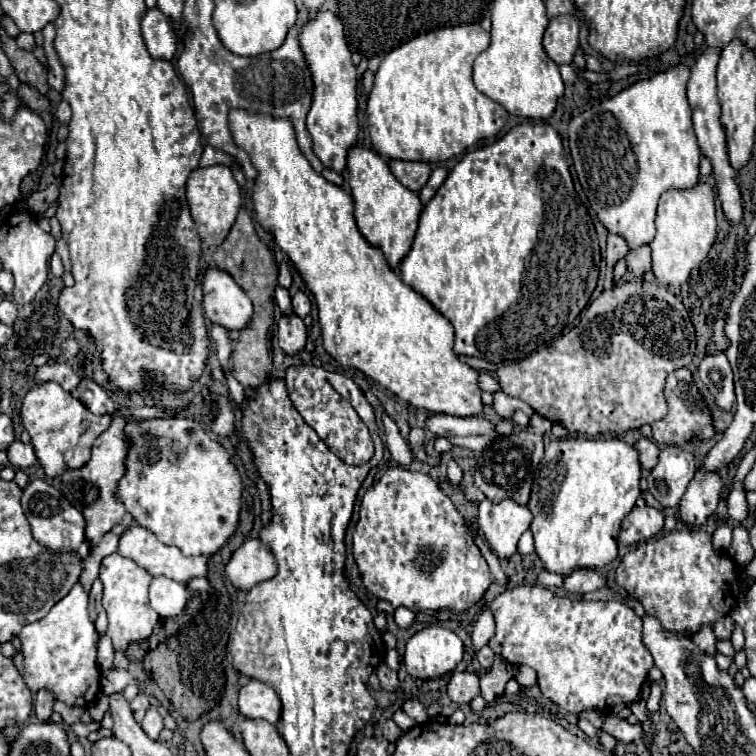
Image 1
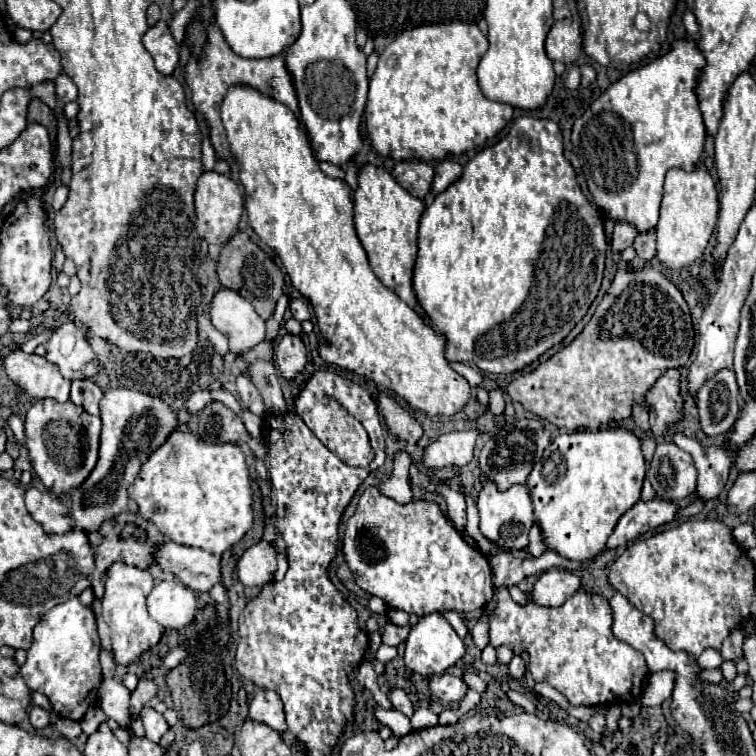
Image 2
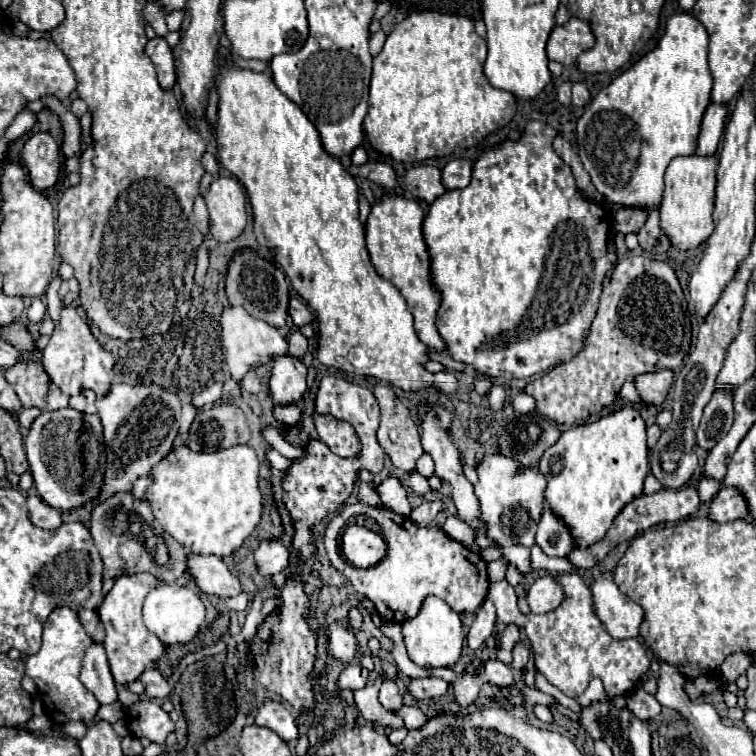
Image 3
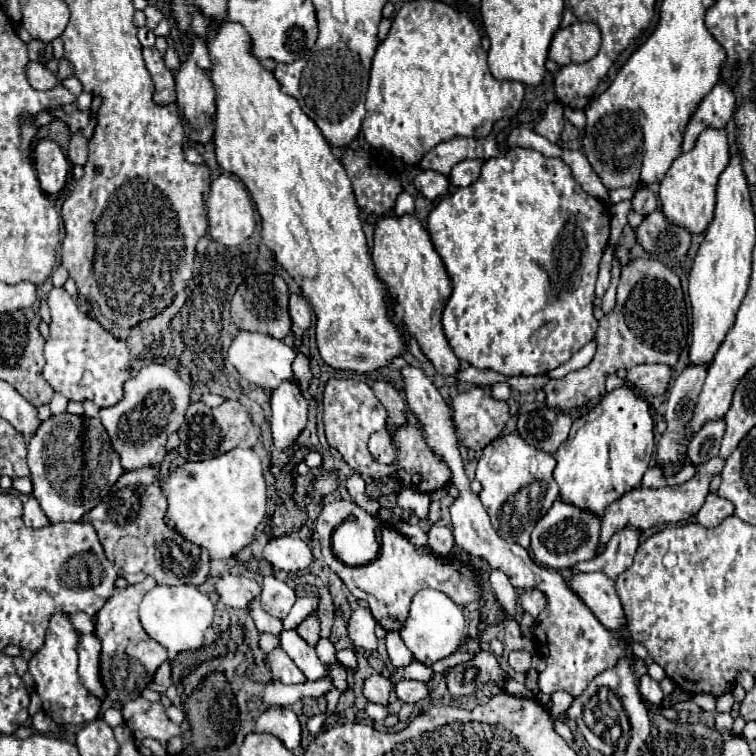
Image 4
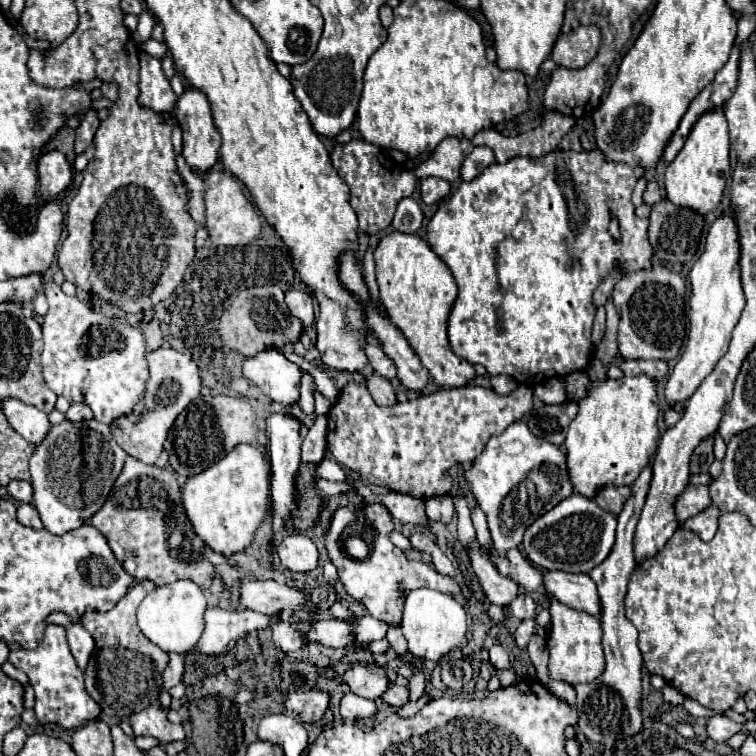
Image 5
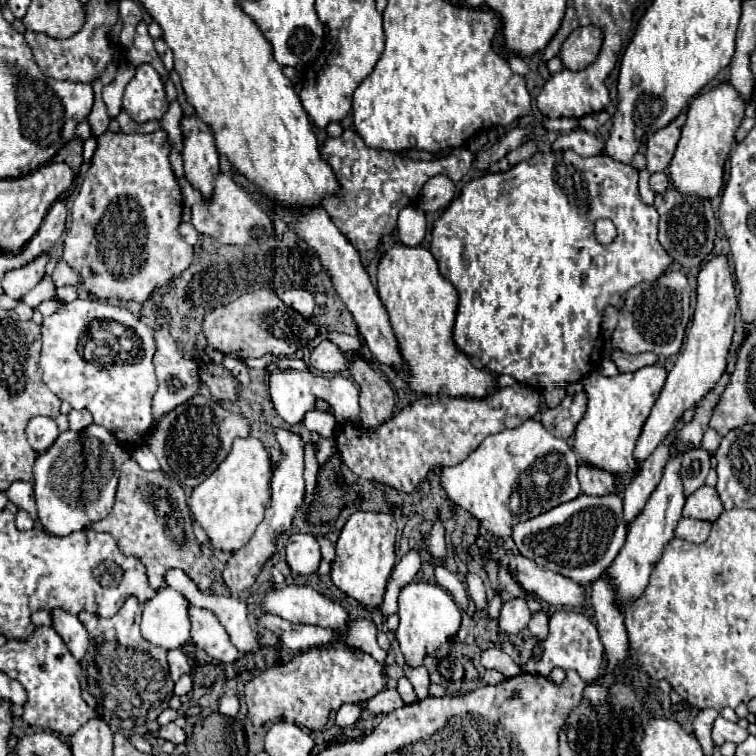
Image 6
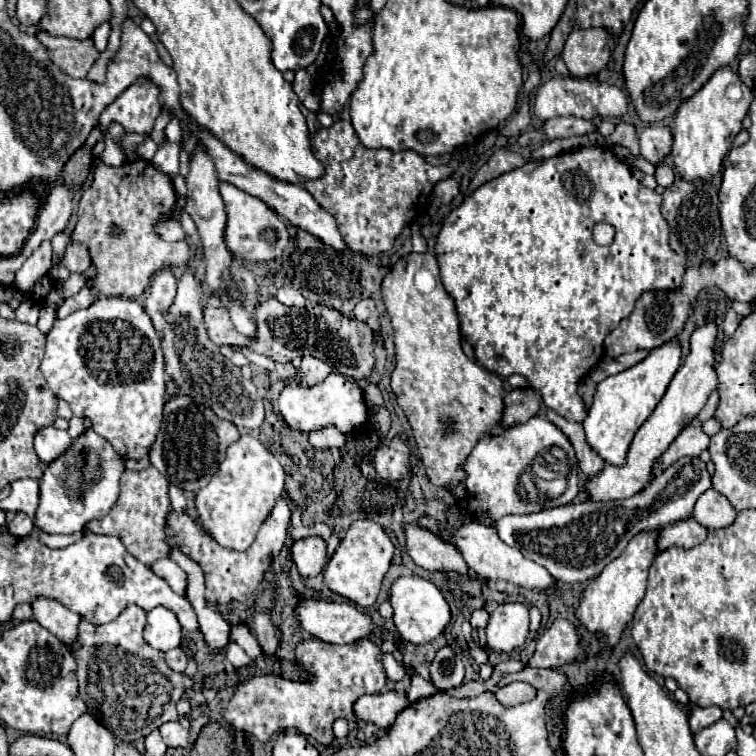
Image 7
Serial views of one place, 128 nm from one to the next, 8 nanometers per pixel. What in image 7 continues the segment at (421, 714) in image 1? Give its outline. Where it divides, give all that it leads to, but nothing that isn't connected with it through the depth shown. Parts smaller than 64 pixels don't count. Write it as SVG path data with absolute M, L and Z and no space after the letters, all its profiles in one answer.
M368 638L336 648L320 640L300 642L296 648L296 661L310 673L310 680L296 682L274 674L254 676L238 686L224 712L224 718L236 730L246 730L260 742L266 742L278 730L296 728L320 744L330 744L334 740L332 722L336 718L346 718L349 731L352 731L357 727L357 718L352 715L352 704L364 694L378 694L382 690L386 672L382 668L380 654L382 650Z

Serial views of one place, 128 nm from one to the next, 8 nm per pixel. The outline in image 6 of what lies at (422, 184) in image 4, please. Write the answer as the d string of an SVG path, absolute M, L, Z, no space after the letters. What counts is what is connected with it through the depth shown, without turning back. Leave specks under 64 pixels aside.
M432 176L424 188L422 188L422 198L420 198L420 206L424 210L444 210L452 198L454 198L454 182L448 176Z

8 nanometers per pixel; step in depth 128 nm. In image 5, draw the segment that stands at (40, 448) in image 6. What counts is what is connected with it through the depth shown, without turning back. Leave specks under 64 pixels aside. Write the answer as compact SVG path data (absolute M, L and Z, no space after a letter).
M8 398L2 402L2 412L10 426L30 444L40 444L42 438L50 430L50 422L46 412L40 412L38 408L24 404L22 400Z

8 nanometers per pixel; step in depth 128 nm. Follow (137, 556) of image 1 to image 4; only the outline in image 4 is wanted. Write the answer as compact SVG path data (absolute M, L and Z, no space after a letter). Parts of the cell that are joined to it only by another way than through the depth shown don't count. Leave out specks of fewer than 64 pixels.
M224 572L216 578L216 592L220 600L230 608L248 608L248 602L260 596L260 586L254 578Z

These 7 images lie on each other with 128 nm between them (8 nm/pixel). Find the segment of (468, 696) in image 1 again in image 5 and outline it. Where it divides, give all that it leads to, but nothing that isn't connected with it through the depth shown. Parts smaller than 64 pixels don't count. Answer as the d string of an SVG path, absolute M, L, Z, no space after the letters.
M394 684L394 686L388 688L388 692L384 692L382 700L388 702L390 706L400 708L400 706L404 706L404 704L408 702L408 694L410 694L408 686L396 686L396 684Z

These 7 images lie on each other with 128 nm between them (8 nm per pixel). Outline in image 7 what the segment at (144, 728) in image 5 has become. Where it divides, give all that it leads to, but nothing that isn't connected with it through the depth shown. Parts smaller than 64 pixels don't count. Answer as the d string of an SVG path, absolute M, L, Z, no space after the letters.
M168 722L168 724L162 724L160 726L160 732L162 732L162 738L166 742L166 746L182 746L182 748L190 748L190 732L184 730L178 722Z

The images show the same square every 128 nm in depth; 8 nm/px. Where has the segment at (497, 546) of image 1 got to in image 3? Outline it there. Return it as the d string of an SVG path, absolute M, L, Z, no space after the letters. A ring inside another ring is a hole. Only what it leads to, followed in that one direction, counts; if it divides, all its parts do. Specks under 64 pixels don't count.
M502 454L486 456L478 466L478 482L474 484L474 494L480 502L480 518L486 524L486 536L498 544L520 544L532 548L536 526L544 510L544 488L546 478L536 468L528 468L520 474L516 458ZM448 514L448 518L446 518L446 522L444 522L442 528L444 528L444 530L448 532L448 536L452 536L454 540L472 546L472 540L474 540L474 538L466 538L466 524L464 524L464 520L458 520L458 518L452 520L452 516Z

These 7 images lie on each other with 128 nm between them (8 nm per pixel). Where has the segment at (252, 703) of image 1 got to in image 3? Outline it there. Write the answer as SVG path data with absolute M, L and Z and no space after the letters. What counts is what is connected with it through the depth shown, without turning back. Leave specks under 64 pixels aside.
M266 700L266 702L258 708L256 724L258 724L258 726L268 726L270 730L274 730L274 732L276 732L282 740L286 740L286 742L298 738L298 728L296 728L294 716L290 714L290 710L288 710L282 702Z

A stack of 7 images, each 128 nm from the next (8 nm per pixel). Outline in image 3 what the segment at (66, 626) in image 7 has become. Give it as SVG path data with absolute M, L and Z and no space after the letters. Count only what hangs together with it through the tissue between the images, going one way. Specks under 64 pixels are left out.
M92 644L86 650L80 680L96 696L100 704L112 704L118 700L116 682L112 680L112 672L108 668L108 658L102 644Z

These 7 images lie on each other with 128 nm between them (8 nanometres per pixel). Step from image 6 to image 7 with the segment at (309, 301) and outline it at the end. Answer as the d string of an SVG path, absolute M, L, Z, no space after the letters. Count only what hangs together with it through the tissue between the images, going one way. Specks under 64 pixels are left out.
M290 284L282 286L282 288L278 290L276 298L278 298L282 304L286 304L286 306L296 306L296 308L302 308L302 306L306 304L306 298L300 294L300 290L294 288L294 286L290 286Z

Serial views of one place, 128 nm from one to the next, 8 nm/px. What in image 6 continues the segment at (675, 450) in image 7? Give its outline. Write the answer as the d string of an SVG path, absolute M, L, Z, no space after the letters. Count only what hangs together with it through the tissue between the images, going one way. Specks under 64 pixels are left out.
M662 444L658 446L642 464L640 472L636 474L636 478L630 482L630 486L626 486L624 490L624 520L632 522L640 510L644 508L644 504L648 502L648 496L654 492L656 484L660 482L662 476L662 468L668 462L672 452L670 444Z

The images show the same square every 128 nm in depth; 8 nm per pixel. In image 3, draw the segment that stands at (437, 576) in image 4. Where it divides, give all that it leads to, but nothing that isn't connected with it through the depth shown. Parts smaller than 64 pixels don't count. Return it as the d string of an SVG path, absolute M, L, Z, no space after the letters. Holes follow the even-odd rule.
M362 503L345 505L326 528L326 552L330 564L340 570L354 590L370 598L384 622L402 624L420 612L420 604L428 596L442 598L454 612L476 612L488 594L486 562L478 552L452 540L440 526L418 526L410 518L400 516L388 508L372 507ZM363 514L374 518L382 528L386 540L386 556L380 564L370 568L356 568L348 564L340 552L340 534L353 515Z

